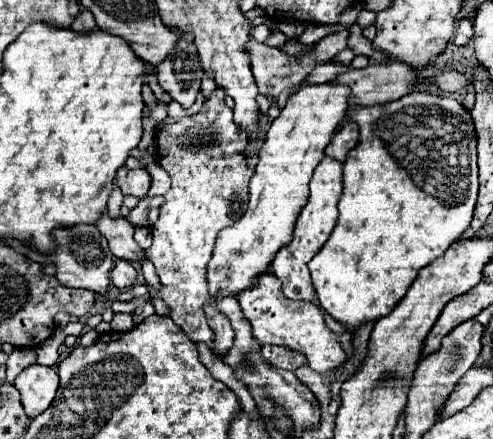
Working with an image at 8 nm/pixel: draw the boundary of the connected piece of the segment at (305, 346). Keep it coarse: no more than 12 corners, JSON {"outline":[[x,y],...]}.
{"outline":[[274,274],[238,296],[260,344],[306,356],[316,372],[348,360],[312,302]]}

